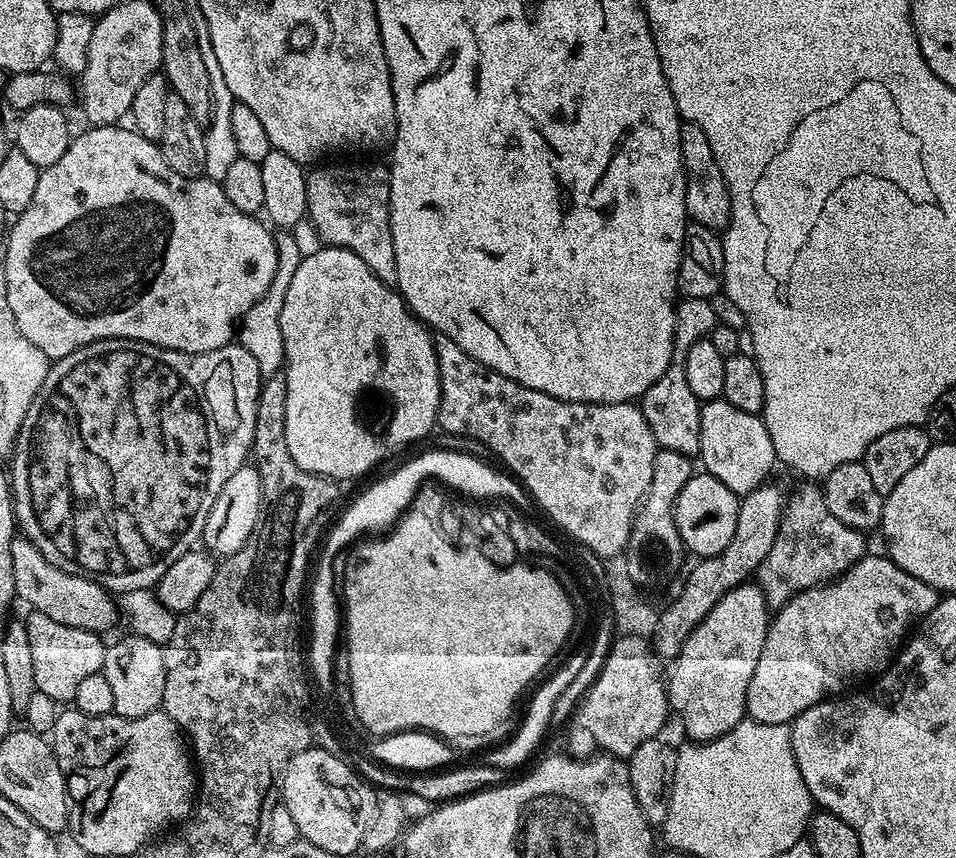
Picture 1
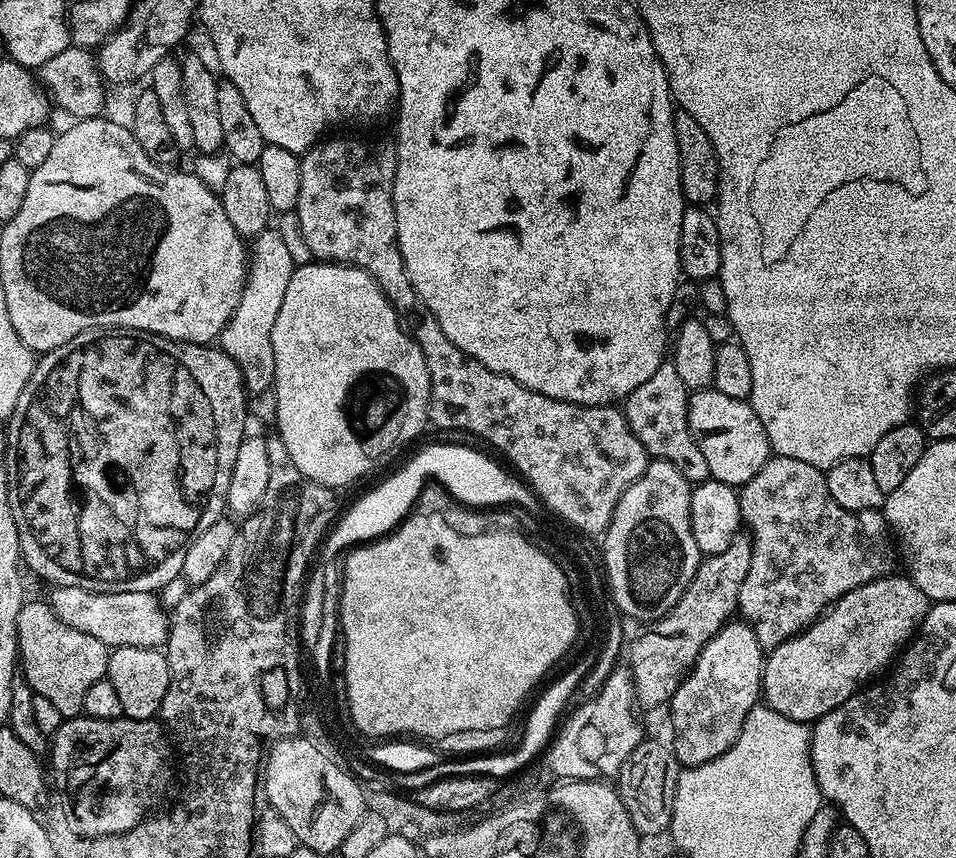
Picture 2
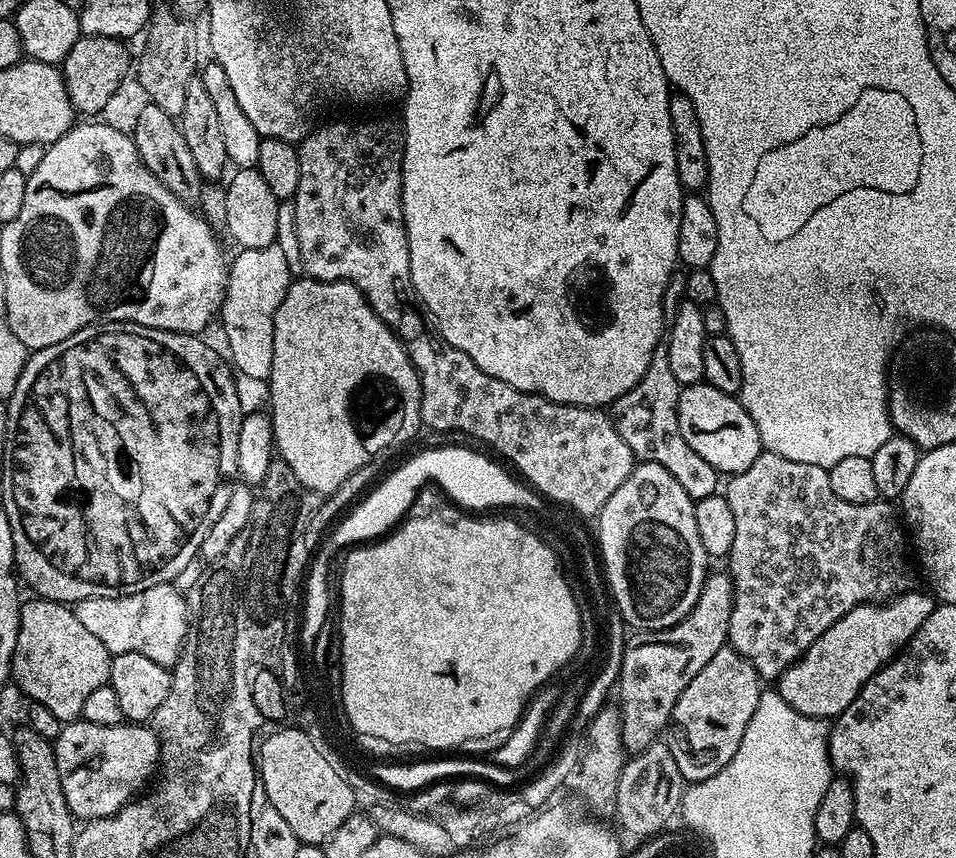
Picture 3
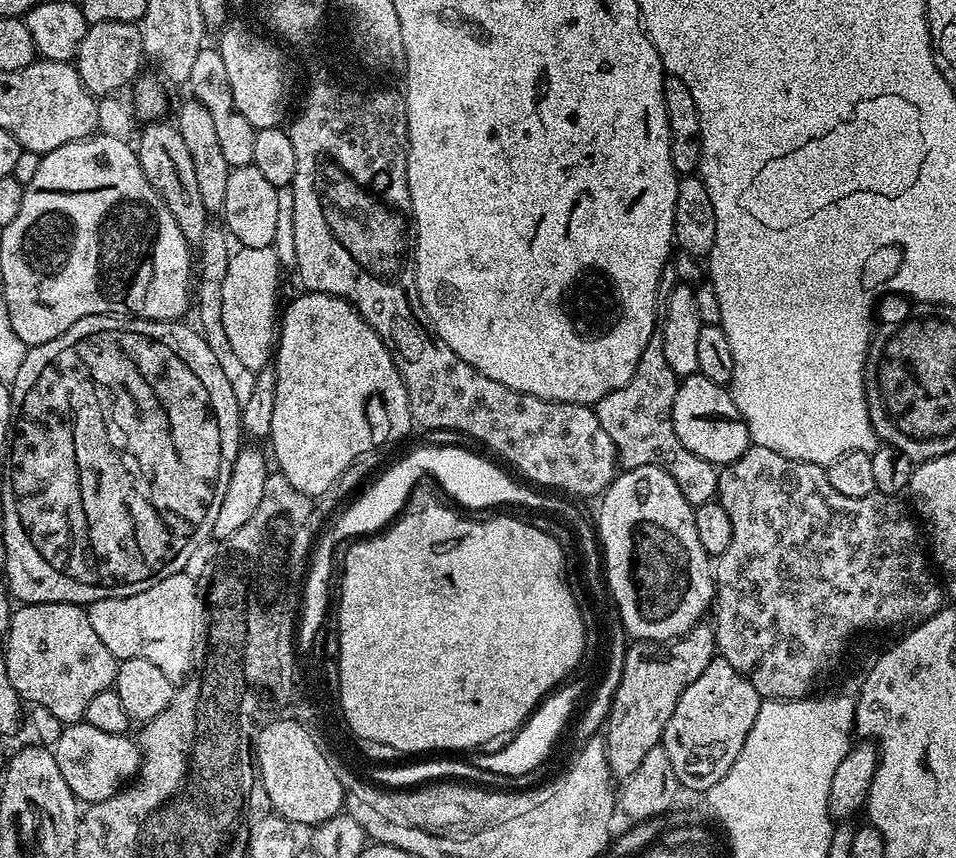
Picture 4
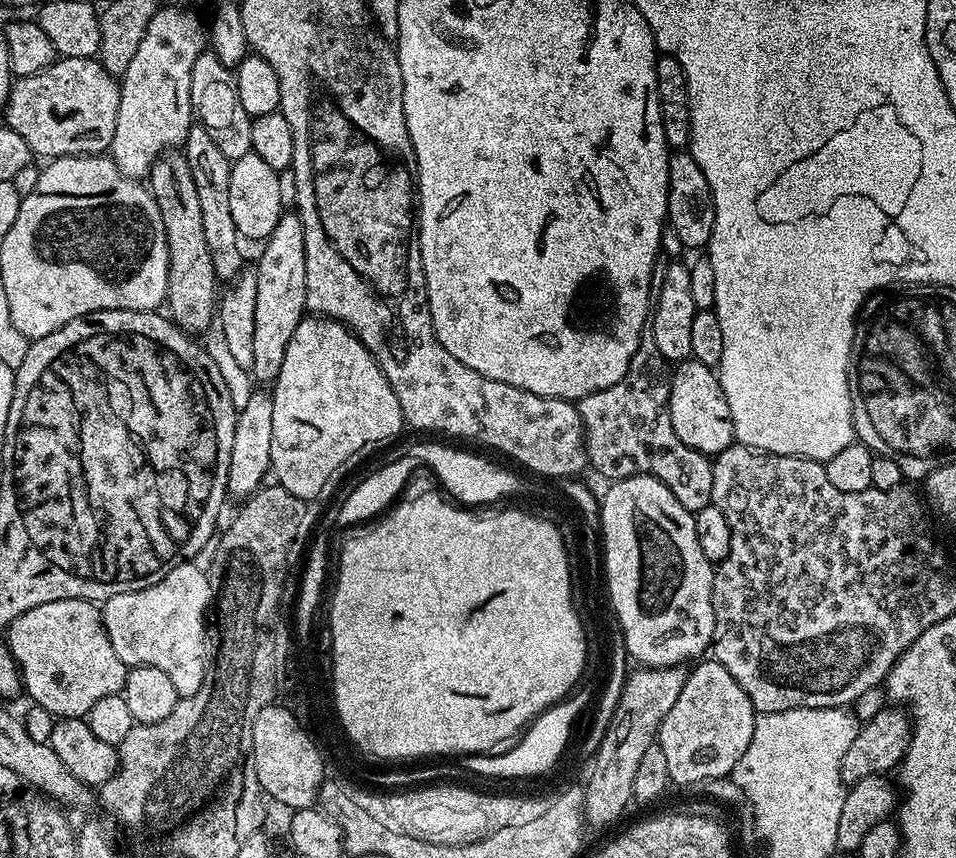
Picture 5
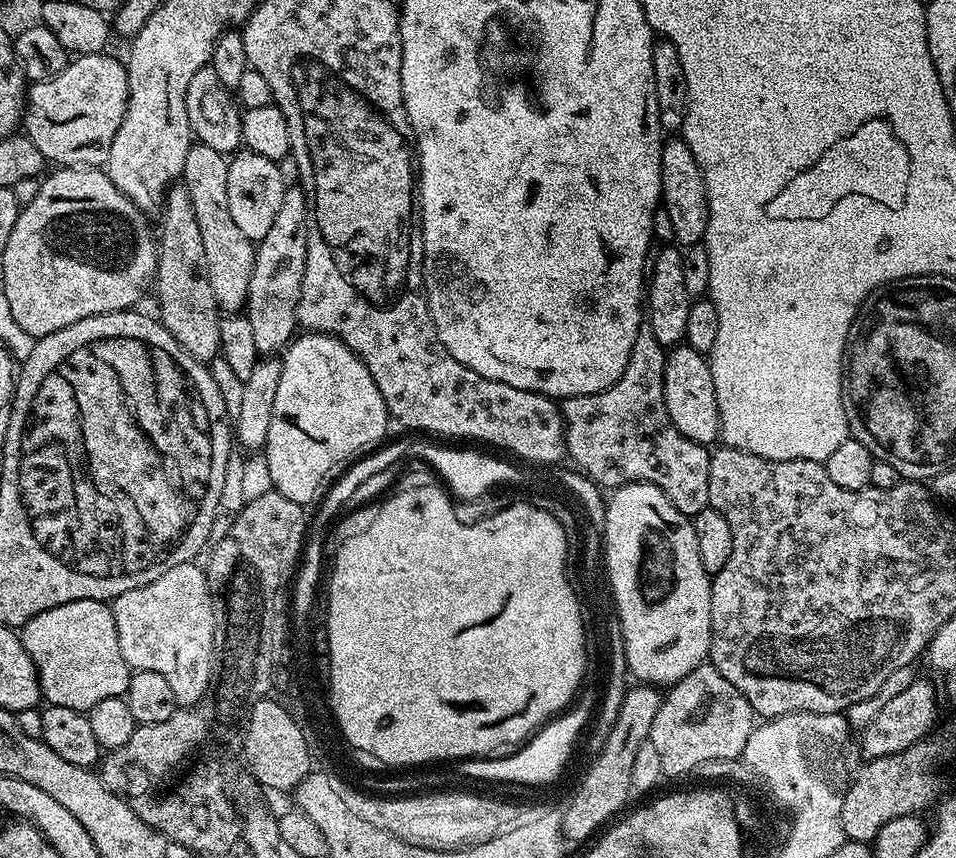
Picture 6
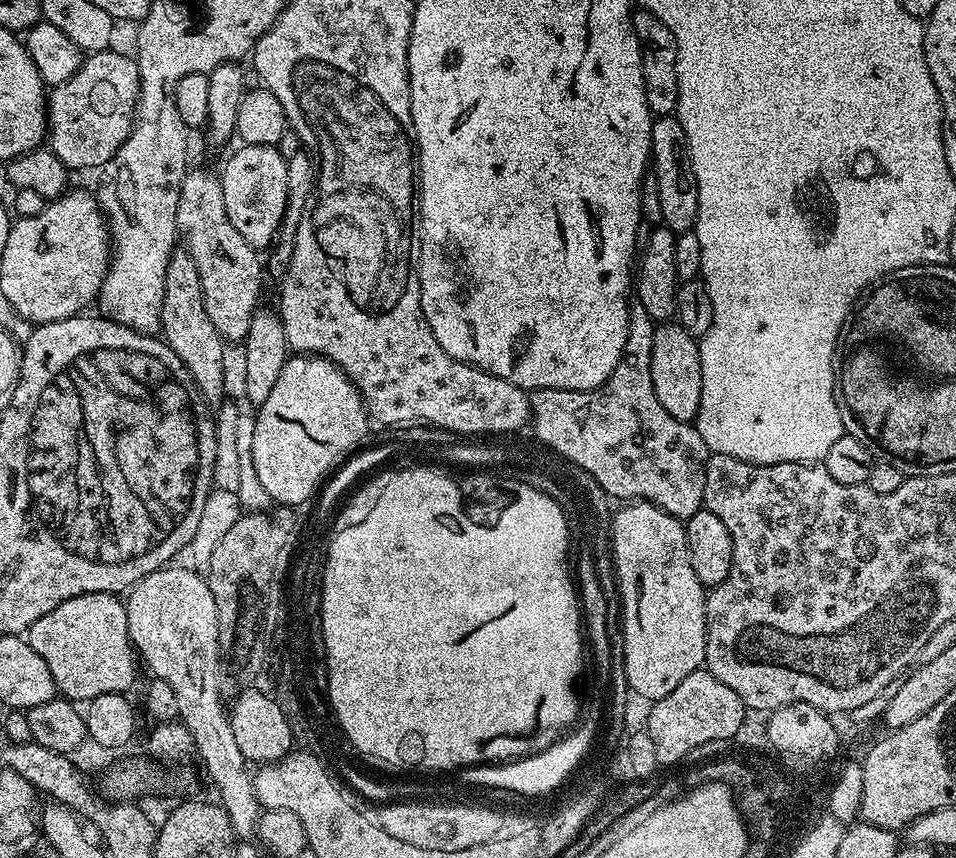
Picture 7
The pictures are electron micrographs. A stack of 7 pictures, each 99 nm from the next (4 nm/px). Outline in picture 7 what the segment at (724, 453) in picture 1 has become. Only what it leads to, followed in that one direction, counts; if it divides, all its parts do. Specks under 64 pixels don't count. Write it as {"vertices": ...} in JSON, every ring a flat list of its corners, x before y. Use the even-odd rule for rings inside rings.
{"vertices":[[664,322,657,327,654,338,652,339,652,357,650,358,650,378,654,378,654,394,658,394,658,402,662,402,662,406,669,414,674,414,676,420,683,420,685,422,695,421,698,414,698,406,702,402,702,362,700,361,700,345,697,337,689,334,688,331,678,322]]}

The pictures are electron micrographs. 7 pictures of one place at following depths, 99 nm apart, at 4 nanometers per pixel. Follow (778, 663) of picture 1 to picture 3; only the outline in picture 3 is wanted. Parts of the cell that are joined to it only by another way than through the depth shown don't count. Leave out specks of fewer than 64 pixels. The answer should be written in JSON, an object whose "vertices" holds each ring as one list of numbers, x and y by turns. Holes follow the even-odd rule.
{"vertices":[[905,590,887,602,854,606,830,626,780,676,778,691,794,710,817,718,840,716,871,676,885,667,930,618,938,604,931,595]]}

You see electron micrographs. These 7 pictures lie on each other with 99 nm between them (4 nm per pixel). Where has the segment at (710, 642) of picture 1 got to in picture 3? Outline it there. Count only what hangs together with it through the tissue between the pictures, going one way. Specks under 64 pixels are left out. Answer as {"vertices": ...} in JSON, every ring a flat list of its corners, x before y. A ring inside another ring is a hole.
{"vertices":[[725,646,702,666,698,678,680,692,672,711,672,737,667,737,666,743,685,782,714,778,734,758,738,742,742,742,742,734,746,734,746,726,750,726,750,718,758,710,761,691,762,681,750,662,732,647]]}

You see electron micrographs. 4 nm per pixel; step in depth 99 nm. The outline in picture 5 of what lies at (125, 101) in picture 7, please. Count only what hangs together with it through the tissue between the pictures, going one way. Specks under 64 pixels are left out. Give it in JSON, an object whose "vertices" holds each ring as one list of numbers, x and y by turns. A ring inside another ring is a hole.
{"vertices":[[65,56,58,58,46,70,42,70,38,74,30,74,29,76,21,76,12,85,12,93,8,95,8,103,6,111,8,111,7,127,12,128,18,134,22,134,22,138,26,138,26,146,30,146,30,150,37,156,48,156,44,158,55,158,58,156,98,156,107,153,112,147,112,139,114,138,114,126,118,122,118,102,120,101,120,86,117,77,110,75,107,70,100,65,99,59,96,58,70,58]]}

